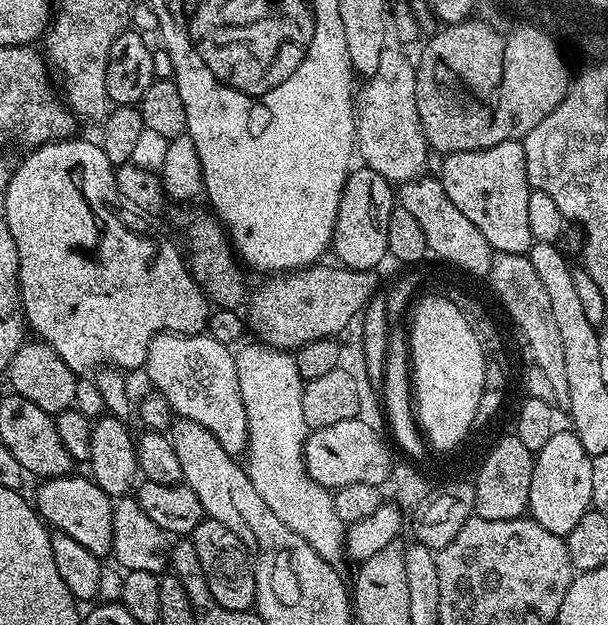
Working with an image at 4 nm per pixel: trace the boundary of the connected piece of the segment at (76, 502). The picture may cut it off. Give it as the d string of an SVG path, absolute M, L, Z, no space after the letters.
M74 473L54 479L46 479L40 485L42 487L37 491L35 510L53 531L61 531L67 537L72 537L74 541L79 541L79 545L83 545L83 549L95 553L98 557L108 556L112 552L114 500L107 493L103 493L103 489L99 489L99 485L93 482L92 478L85 476L84 479L80 473Z

